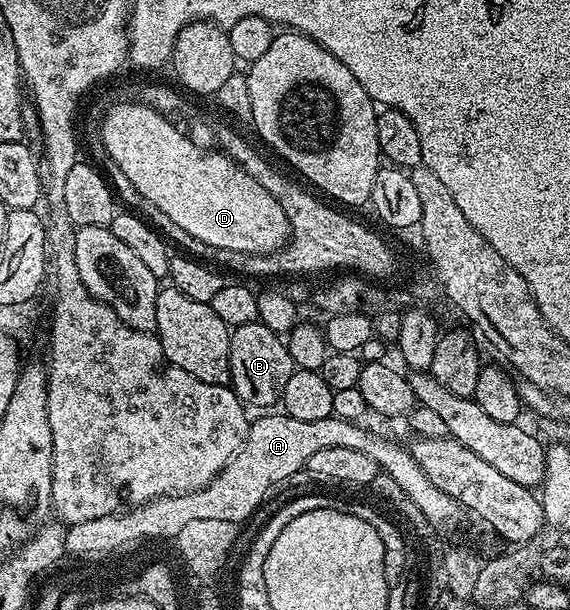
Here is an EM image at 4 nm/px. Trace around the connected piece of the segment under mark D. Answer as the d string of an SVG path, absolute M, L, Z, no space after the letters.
M118 103L103 114L101 123L106 157L112 158L117 168L125 172L129 184L137 188L140 199L146 205L148 202L156 206L177 229L184 230L189 237L212 246L212 251L232 254L273 254L288 245L291 225L281 204L277 204L277 200L273 200L273 196L261 188L258 180L244 172L226 154L194 146L178 125L157 113L152 106Z

